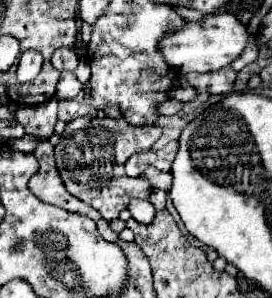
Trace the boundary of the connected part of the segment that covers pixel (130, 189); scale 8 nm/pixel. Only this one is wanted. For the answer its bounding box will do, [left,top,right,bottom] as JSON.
[55,117,161,219]

